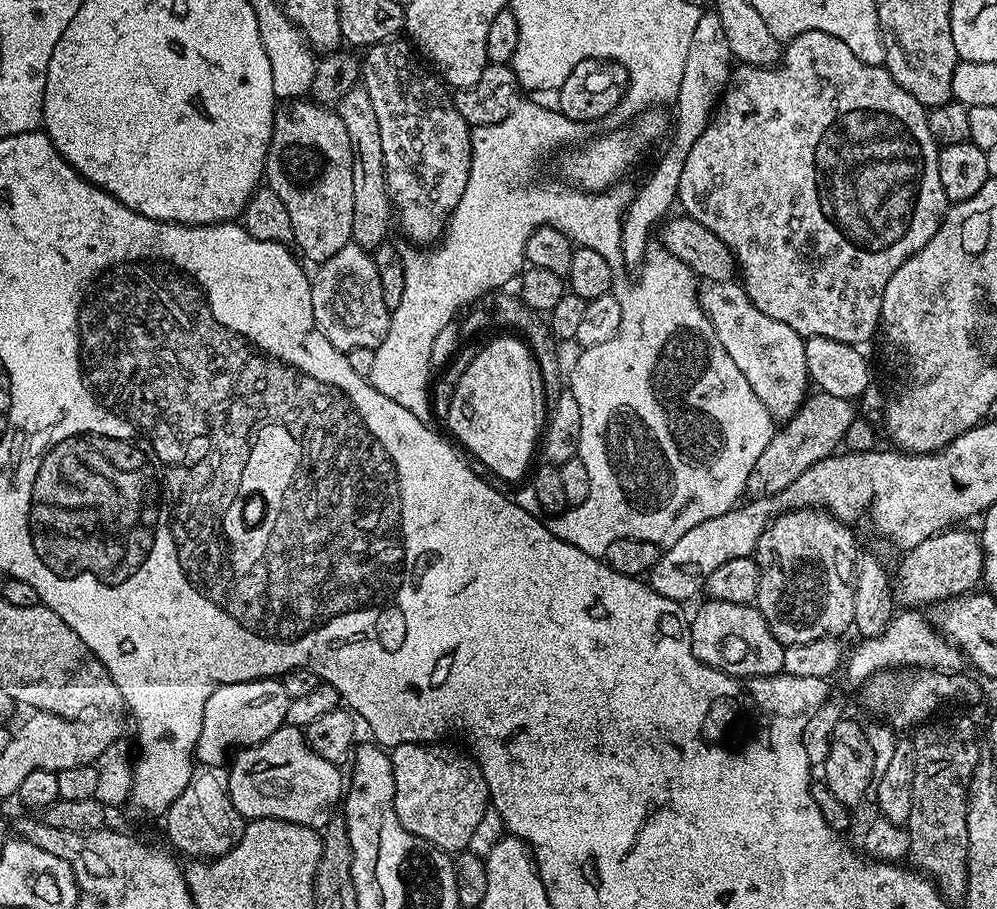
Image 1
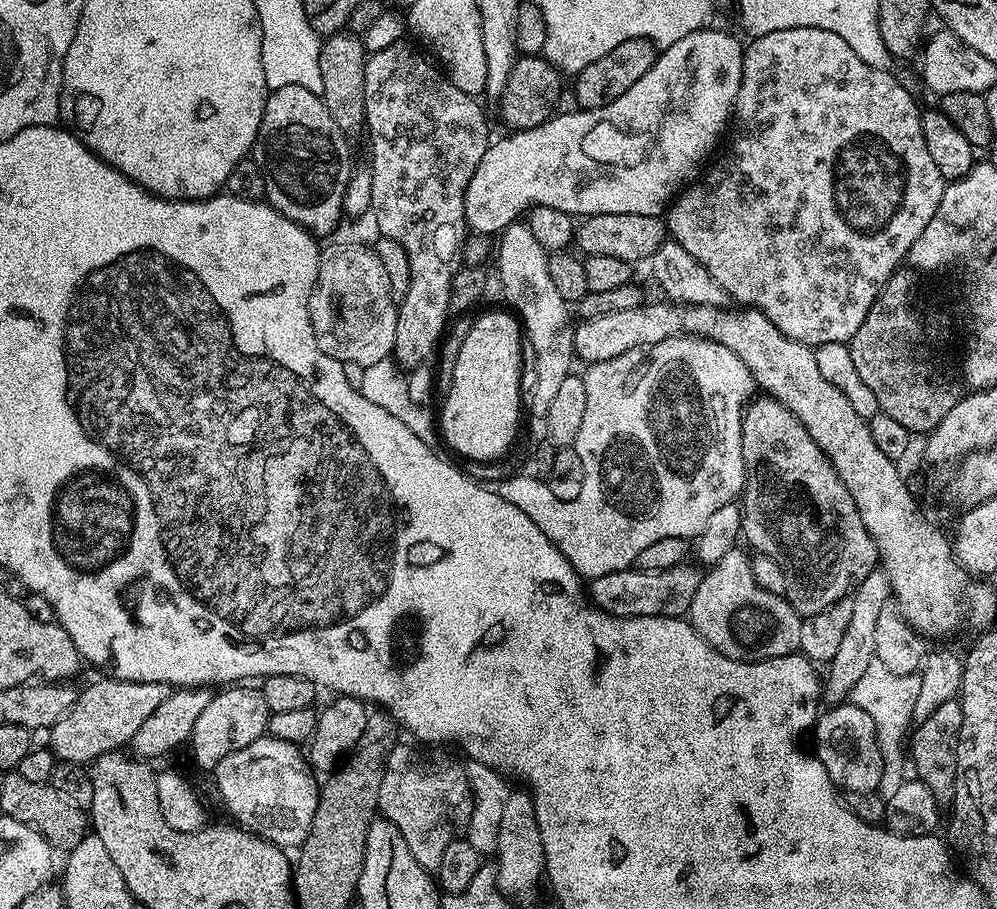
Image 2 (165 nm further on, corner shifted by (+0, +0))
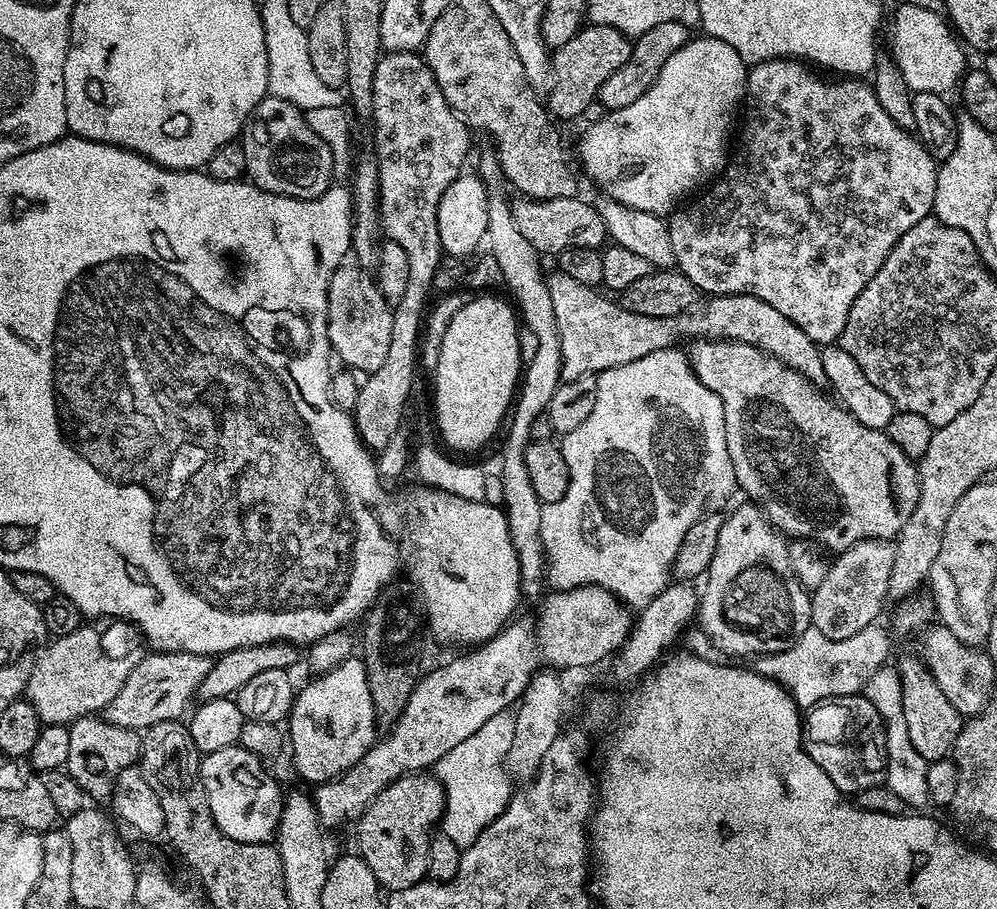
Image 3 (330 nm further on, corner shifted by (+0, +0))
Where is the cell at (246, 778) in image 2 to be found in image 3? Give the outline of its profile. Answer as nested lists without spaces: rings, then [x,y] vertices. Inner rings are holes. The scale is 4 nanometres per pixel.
[[[239,743],[226,746],[222,750],[207,753],[200,762],[200,781],[206,794],[206,802],[210,806],[210,814],[226,834],[226,838],[234,838],[234,842],[250,842],[251,844],[267,844],[275,837],[276,827],[280,824],[280,810],[282,795],[276,780],[271,776],[269,769],[254,754],[250,754]]]

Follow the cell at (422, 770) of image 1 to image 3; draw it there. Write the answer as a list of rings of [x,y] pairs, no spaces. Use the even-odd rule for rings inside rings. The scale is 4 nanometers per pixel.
[[[427,771],[413,772],[411,776],[398,778],[386,790],[382,790],[364,809],[359,820],[355,821],[358,854],[374,870],[374,878],[381,889],[389,893],[401,892],[419,884],[428,875],[428,852],[434,837],[432,827],[441,823],[444,814],[444,788],[435,775]]]

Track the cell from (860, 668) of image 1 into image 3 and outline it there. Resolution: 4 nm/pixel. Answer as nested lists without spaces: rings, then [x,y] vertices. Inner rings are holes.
[[[885,666],[879,668],[876,673],[868,679],[866,685],[866,695],[869,702],[874,706],[874,710],[878,710],[878,714],[884,719],[884,733],[886,734],[886,754],[888,755],[888,766],[886,769],[886,788],[889,788],[898,799],[904,804],[909,804],[909,809],[920,810],[923,804],[929,803],[928,787],[926,786],[926,770],[929,761],[922,758],[922,754],[918,754],[918,750],[914,750],[914,746],[910,746],[910,734],[906,734],[906,718],[902,715],[902,682],[900,681],[900,673],[895,667]]]

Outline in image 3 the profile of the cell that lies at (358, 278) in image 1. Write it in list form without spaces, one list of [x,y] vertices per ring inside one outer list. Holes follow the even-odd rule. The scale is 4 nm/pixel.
[[[345,262],[333,272],[332,280],[328,283],[328,343],[331,351],[340,355],[340,360],[344,363],[341,365],[370,373],[378,370],[382,362],[386,362],[386,354],[390,351],[392,310],[393,305],[386,302],[375,279],[359,263]]]

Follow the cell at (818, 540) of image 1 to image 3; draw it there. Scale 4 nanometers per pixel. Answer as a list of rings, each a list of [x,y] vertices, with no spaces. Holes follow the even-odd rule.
[[[698,340],[691,345],[692,349],[687,349],[686,355],[688,357],[689,364],[692,365],[692,372],[702,382],[702,386],[706,386],[710,390],[714,390],[714,394],[718,394],[718,398],[722,402],[722,410],[724,411],[724,425],[726,426],[726,450],[730,450],[730,462],[734,466],[734,478],[736,479],[737,489],[742,493],[745,492],[747,499],[751,503],[757,504],[764,512],[764,516],[772,525],[783,532],[785,537],[795,538],[798,540],[811,540],[813,544],[819,546],[821,549],[827,550],[832,554],[839,554],[845,552],[850,546],[854,546],[858,542],[863,540],[887,540],[889,542],[895,541],[899,536],[902,526],[908,521],[908,516],[914,512],[914,506],[918,504],[918,494],[920,493],[920,473],[917,465],[906,454],[902,454],[902,450],[898,450],[898,446],[894,446],[894,442],[890,442],[887,431],[879,428],[871,428],[870,426],[862,426],[862,422],[858,422],[858,418],[854,418],[847,412],[844,405],[837,402],[831,395],[823,396],[821,389],[815,384],[811,384],[801,372],[795,372],[790,366],[786,366],[778,358],[769,356],[766,352],[759,352],[754,346],[749,344],[743,344],[741,340]]]

